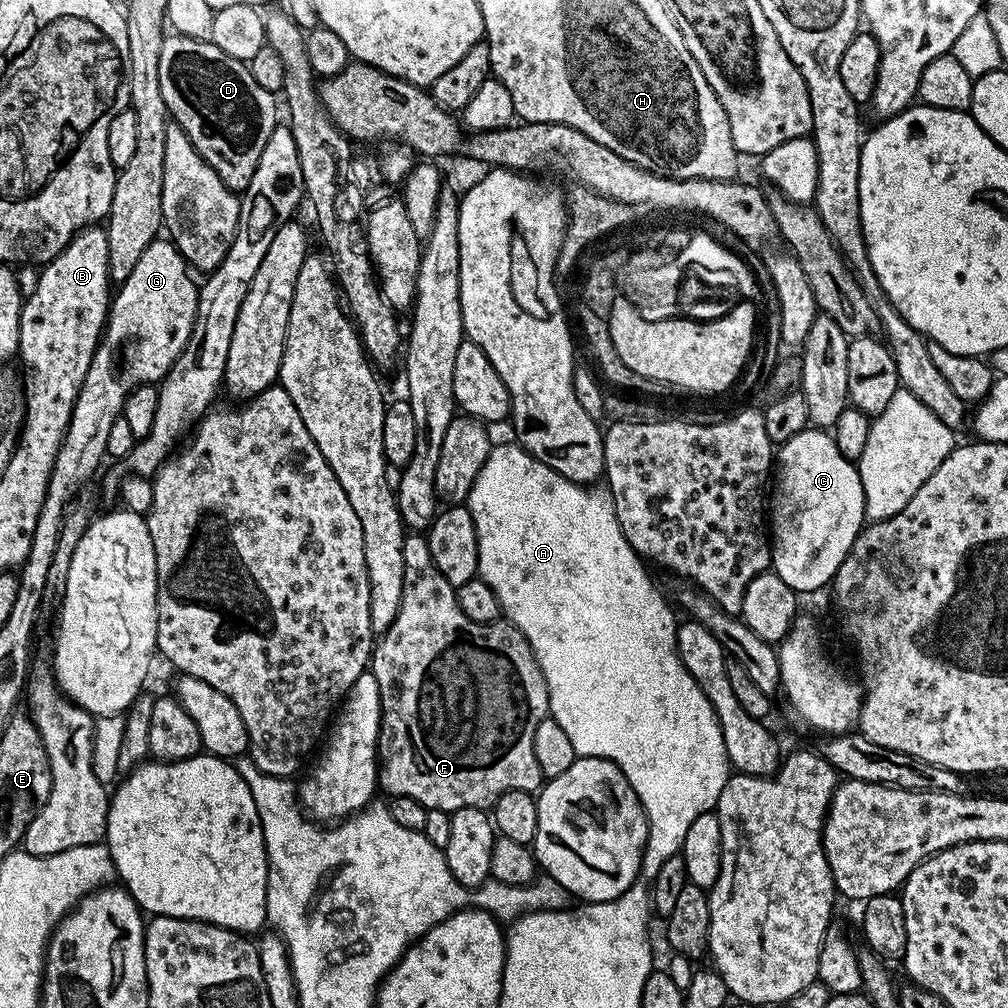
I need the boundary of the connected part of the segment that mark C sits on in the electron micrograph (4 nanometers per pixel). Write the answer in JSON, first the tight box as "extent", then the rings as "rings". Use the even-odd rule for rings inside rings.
{"extent":[770,426,866,594],"rings":[[[809,426],[779,445],[778,476],[779,472],[780,481],[774,484],[776,497],[770,500],[771,571],[797,594],[827,589],[866,524],[860,469],[844,457],[827,431]]]}

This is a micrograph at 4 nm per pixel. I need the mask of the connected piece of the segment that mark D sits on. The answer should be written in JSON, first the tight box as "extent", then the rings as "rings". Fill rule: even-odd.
{"extent":[158,35,278,194],"rings":[[[169,35],[162,46],[162,55],[158,61],[158,82],[162,85],[162,102],[166,102],[168,115],[182,130],[186,130],[186,138],[202,154],[202,158],[222,178],[230,191],[240,194],[246,186],[250,186],[250,178],[254,178],[254,170],[258,166],[258,158],[262,158],[262,149],[266,146],[266,138],[278,127],[276,120],[276,100],[273,93],[262,90],[258,82],[254,82],[254,74],[250,74],[248,64],[243,60],[231,57],[230,54],[212,43],[211,40],[186,38]]]}

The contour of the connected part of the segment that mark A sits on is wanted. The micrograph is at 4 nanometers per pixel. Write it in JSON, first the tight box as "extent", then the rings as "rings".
{"extent":[466,443,730,882],"rings":[[[497,443],[486,458],[482,470],[478,470],[478,478],[474,478],[474,486],[470,490],[466,507],[474,518],[474,530],[478,534],[478,576],[494,590],[500,603],[501,613],[526,638],[536,655],[538,666],[544,675],[548,687],[548,711],[551,719],[566,730],[570,743],[574,745],[577,757],[593,756],[608,760],[622,770],[622,774],[630,782],[636,799],[640,801],[643,815],[648,816],[648,837],[642,840],[640,872],[645,881],[651,882],[662,870],[666,858],[677,855],[686,838],[686,830],[690,829],[699,815],[713,811],[719,800],[719,794],[726,785],[730,775],[730,765],[726,746],[722,742],[722,730],[706,694],[694,682],[694,678],[684,668],[680,655],[676,652],[676,625],[678,616],[672,613],[673,605],[656,589],[654,581],[648,577],[645,561],[637,556],[635,550],[626,542],[626,534],[622,534],[622,526],[618,526],[616,507],[612,501],[612,493],[604,486],[581,486],[570,482],[562,474],[558,474],[550,466],[546,466],[538,458],[534,458],[520,447],[519,443]]]}

